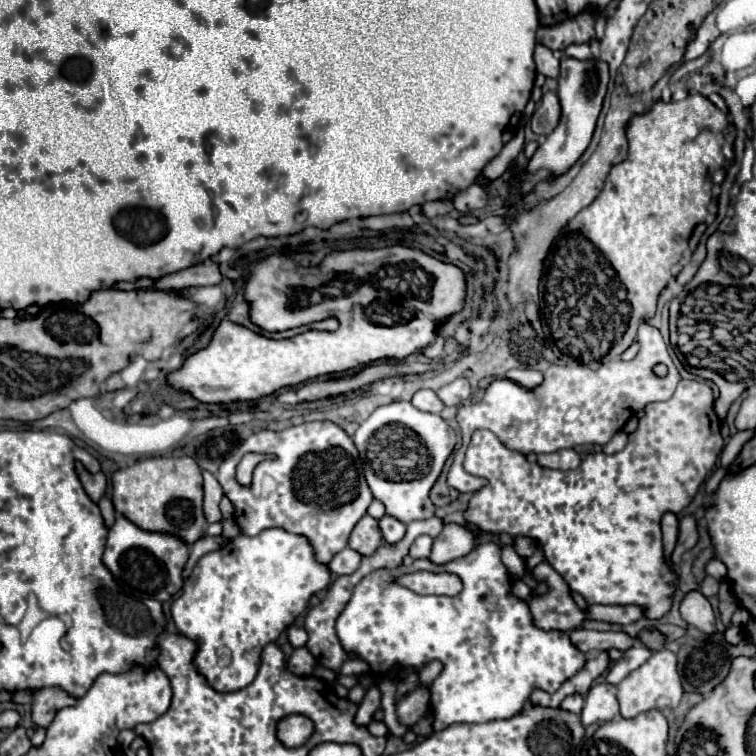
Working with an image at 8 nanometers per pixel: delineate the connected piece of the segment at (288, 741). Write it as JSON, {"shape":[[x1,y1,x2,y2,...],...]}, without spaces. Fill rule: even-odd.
{"shape":[[290,714,276,726,276,736,286,748,300,748,314,732,314,722,302,714]]}

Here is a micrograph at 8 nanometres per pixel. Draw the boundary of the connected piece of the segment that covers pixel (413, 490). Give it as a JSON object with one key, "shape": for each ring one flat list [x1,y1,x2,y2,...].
{"shape":[[392,402,376,408,370,418,360,424,352,440,360,452,366,482,374,498,386,506,386,514,404,524,434,516,436,506,428,494,456,446,456,434,442,416,420,412,410,402]]}

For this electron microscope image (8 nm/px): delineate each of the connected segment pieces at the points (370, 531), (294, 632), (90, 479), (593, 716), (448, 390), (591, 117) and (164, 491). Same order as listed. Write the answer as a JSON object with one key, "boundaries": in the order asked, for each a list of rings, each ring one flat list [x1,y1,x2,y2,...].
{"boundaries":[[[364,516,352,530,350,534,350,542,348,546,356,552,360,552,362,556,372,556,382,544,382,532,378,528,378,520,374,520,372,516]],[[298,626,288,628,288,638,290,638,290,644,292,644,294,648,302,648,302,646,306,646,306,642,308,642,306,630,304,630,304,628,298,628]],[[76,462,75,469,80,482,82,482,82,486,84,486,84,490,86,490,86,494,94,502,98,502,102,498,104,490,106,490,106,476,102,472,98,472,98,474,90,474,88,470,84,470,83,472,83,465,80,462]],[[602,682,590,688,582,708,582,724,590,726,594,722,610,722,618,718,618,702,616,702,616,686]],[[458,378,458,380,442,386,436,394,446,406,462,406,470,396,470,384,466,378]],[[566,56,560,58,558,100,560,100,562,116,554,132,546,136,546,140,538,146,538,150,530,158,526,172,538,174,540,170,546,170,548,178,554,180,556,176,562,176,564,172,568,172,570,166,574,166,574,162,584,154,584,150,588,148,592,140,596,120,600,116,602,102,608,90,608,80,610,80,608,66,592,66,590,62,582,62,582,60,574,60]],[[190,456,144,458,112,476,114,510,148,532,168,532,192,544,204,534,202,514,202,470]]]}

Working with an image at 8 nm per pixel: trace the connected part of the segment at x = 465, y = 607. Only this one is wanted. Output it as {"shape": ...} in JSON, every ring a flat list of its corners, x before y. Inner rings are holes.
{"shape":[[488,542,488,544,478,546,476,550,472,550,468,556,464,556,464,558,460,558,460,560,452,560,452,564,442,564,442,566,438,566,438,564,432,564,430,560,414,560,412,566,400,566,400,568,394,568,394,570,386,570,386,568,384,568,384,570,376,570,376,572,368,574,368,576,354,588,354,594,352,594,350,602,346,604,344,612,340,614,340,618,338,618,338,622,336,622,336,632,338,632,338,638,340,638,342,646,344,646,344,650,356,652,358,658,362,658,362,660,366,660,366,662,370,664,370,670,372,670,374,674,388,674,394,666,402,666,402,668,408,668,408,666,412,666,412,668,424,668,430,660,434,660,434,658,440,660,440,662,444,664,444,670,442,670,442,674,440,674,440,676,432,682,432,686,430,686,430,692,432,692,430,704,432,704,432,710,434,710,434,730,442,730,442,728,446,728,446,726,450,726,450,724,456,724,456,722,480,724,480,722,490,722,490,720,502,720,502,718,510,718,510,716,514,716,516,712,520,712,520,708,524,708,524,704,530,700,530,692,532,692,534,688,542,688,542,690,546,690,546,692,556,692,556,690,560,688,560,684,562,684,566,678,574,676,574,674,584,666,584,662,586,662,586,656,570,642,570,638,568,638,566,632,544,632,544,630,536,628,536,626,532,624,532,616,530,616,530,612,528,612,528,604,526,604,524,600,512,596,510,590,512,590,512,580,510,580,510,574,508,574,508,570,506,570,506,566,504,566,502,560,500,560,500,548,498,548,496,544,492,544,492,542],[420,570,436,572,436,574,442,574,442,572,456,574,456,576,462,580,462,592,460,592,460,596,420,596,420,594,416,594,416,592,412,592,412,590,408,590,408,588,404,588,404,586,400,586,400,584,396,582,398,576,410,574,410,572,420,572]]}

